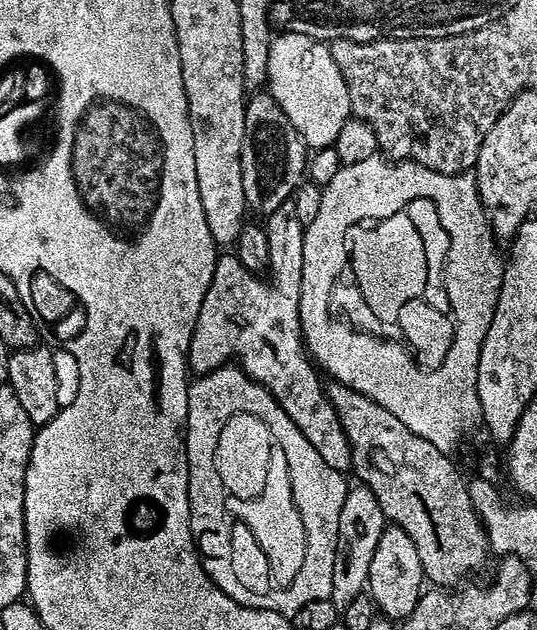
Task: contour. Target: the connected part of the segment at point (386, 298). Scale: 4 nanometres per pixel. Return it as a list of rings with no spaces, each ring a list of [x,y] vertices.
[[[406,211],[397,212],[394,215],[390,215],[388,218],[380,221],[375,221],[369,224],[361,224],[357,226],[353,226],[348,230],[348,239],[347,246],[349,248],[349,267],[350,272],[353,272],[354,276],[352,276],[353,281],[357,284],[358,289],[364,296],[364,302],[367,303],[368,307],[371,308],[372,314],[376,315],[378,322],[381,325],[390,324],[390,326],[395,325],[400,316],[400,311],[408,300],[421,298],[424,290],[424,286],[426,286],[426,257],[425,251],[423,247],[423,243],[421,241],[421,237],[415,229],[412,221],[410,220],[410,216],[406,213]]]

